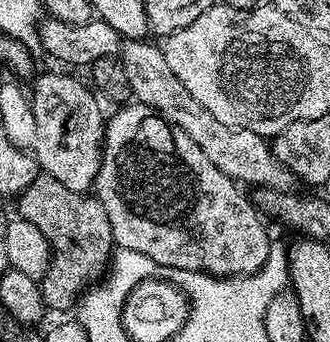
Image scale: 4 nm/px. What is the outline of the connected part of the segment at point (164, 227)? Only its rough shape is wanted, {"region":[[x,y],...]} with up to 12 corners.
{"region":[[126,103],[92,186],[115,246],[257,273],[267,222],[180,127]]}

